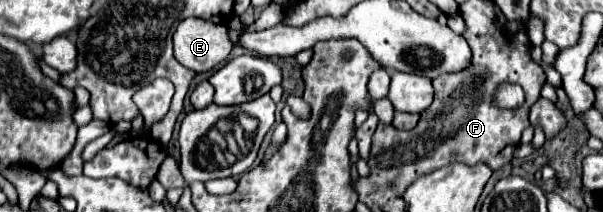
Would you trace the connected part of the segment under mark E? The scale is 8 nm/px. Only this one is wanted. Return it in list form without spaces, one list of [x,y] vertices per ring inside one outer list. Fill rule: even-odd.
[[[186,18],[174,32],[176,60],[194,70],[206,72],[228,58],[232,42],[224,24],[214,24],[202,18]]]

